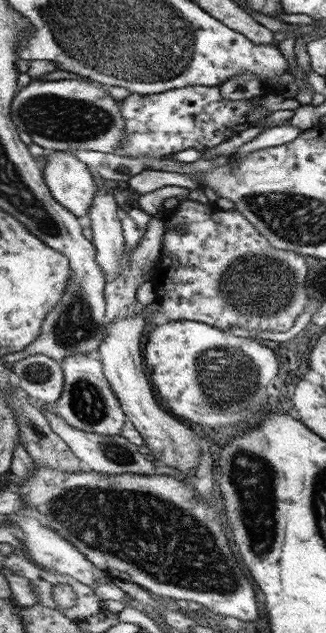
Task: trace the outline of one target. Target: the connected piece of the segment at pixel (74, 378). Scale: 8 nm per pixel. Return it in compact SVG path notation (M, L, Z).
M73 354L60 361L65 372L65 387L62 398L54 402L51 408L61 415L71 427L99 433L101 435L122 435L128 422L117 393L110 387L101 360L89 358L87 354Z

